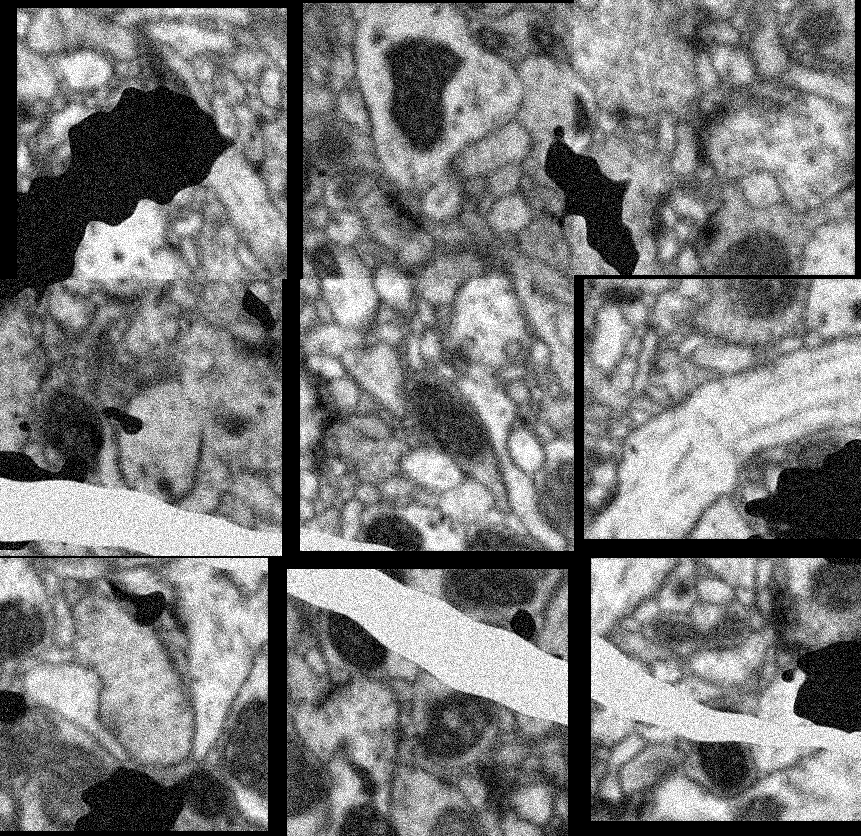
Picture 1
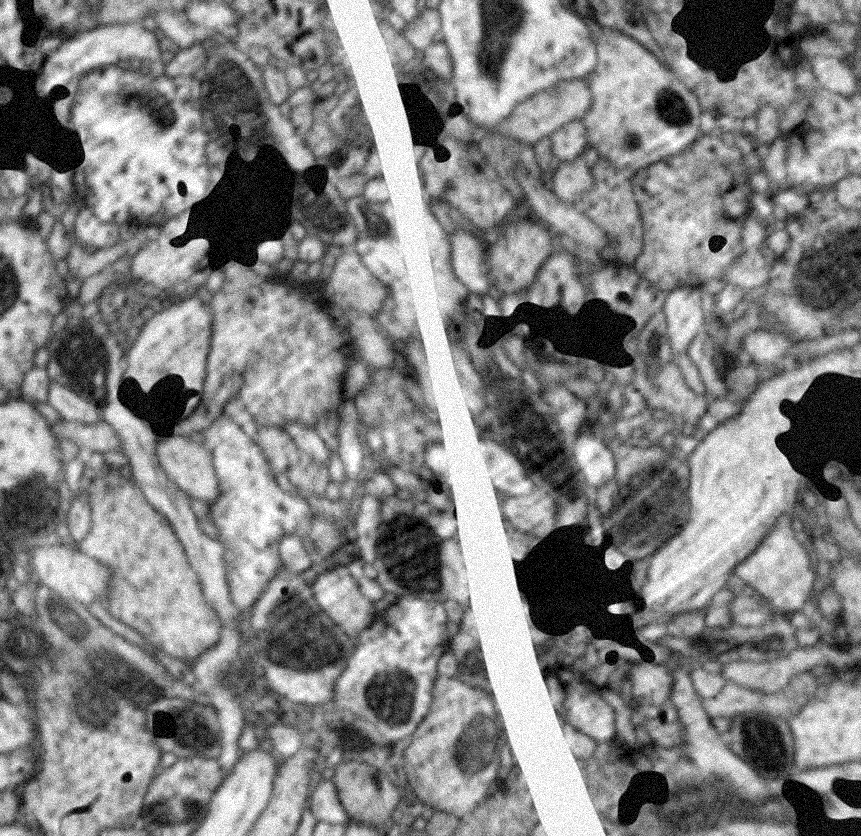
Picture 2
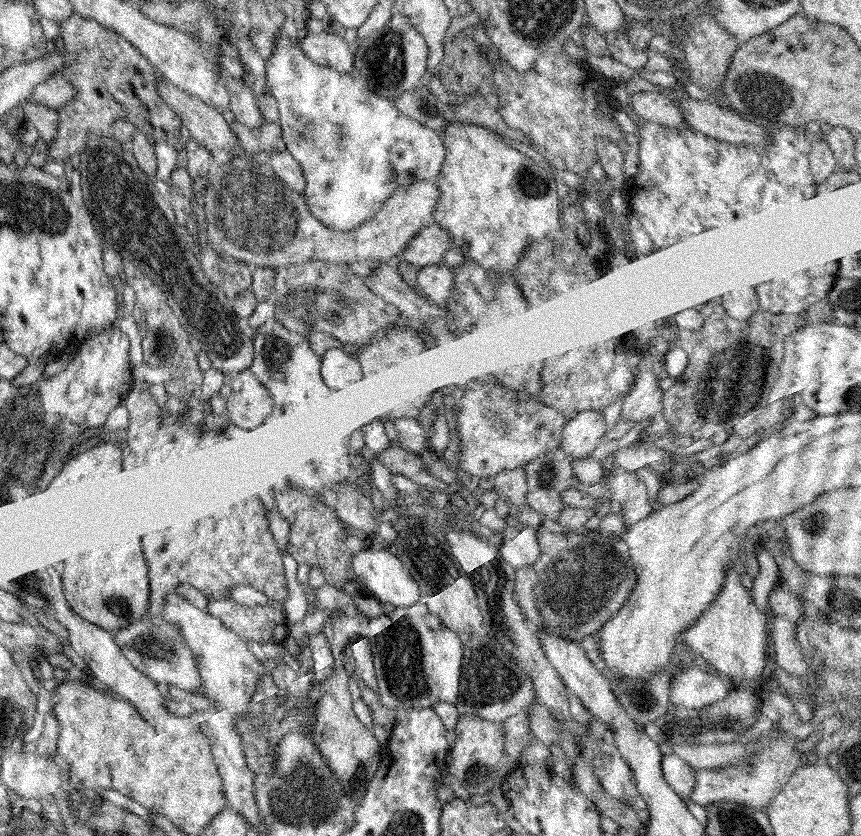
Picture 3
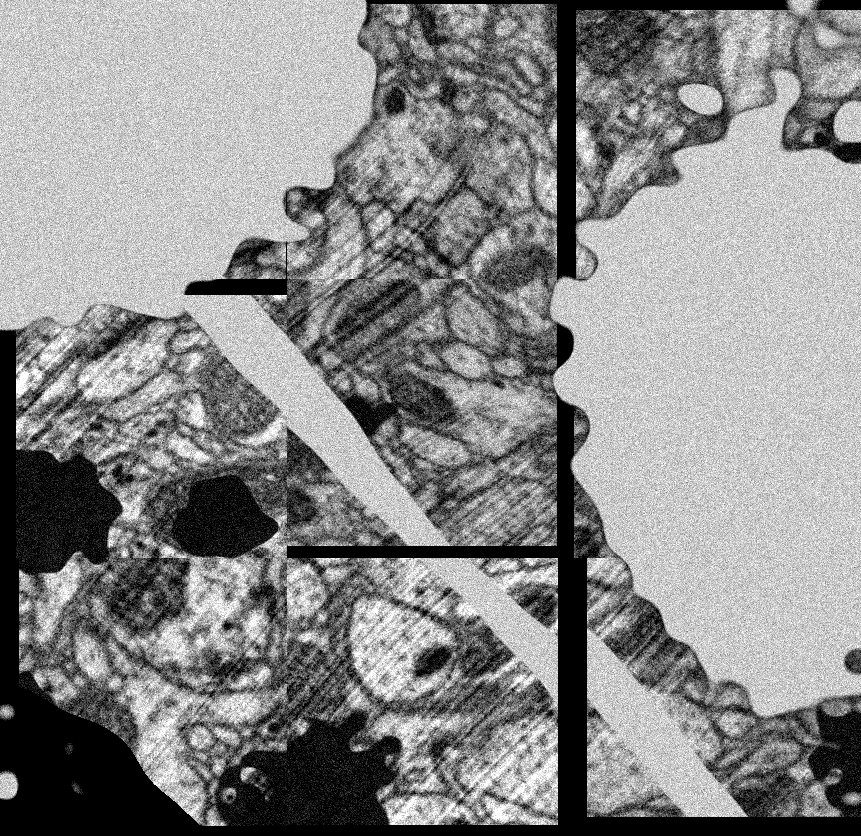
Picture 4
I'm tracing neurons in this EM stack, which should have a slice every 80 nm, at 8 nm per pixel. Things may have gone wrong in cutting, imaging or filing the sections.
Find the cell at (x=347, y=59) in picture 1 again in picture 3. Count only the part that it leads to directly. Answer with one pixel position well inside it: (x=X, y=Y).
(x=252, y=139)

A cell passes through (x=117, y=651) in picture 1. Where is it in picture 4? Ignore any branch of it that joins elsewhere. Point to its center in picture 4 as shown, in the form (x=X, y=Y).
(x=595, y=765)

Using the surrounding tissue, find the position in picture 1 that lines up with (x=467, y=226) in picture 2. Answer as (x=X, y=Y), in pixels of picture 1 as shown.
(x=399, y=275)

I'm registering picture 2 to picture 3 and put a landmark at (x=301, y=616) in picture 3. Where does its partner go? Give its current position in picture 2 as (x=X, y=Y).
(x=349, y=475)

